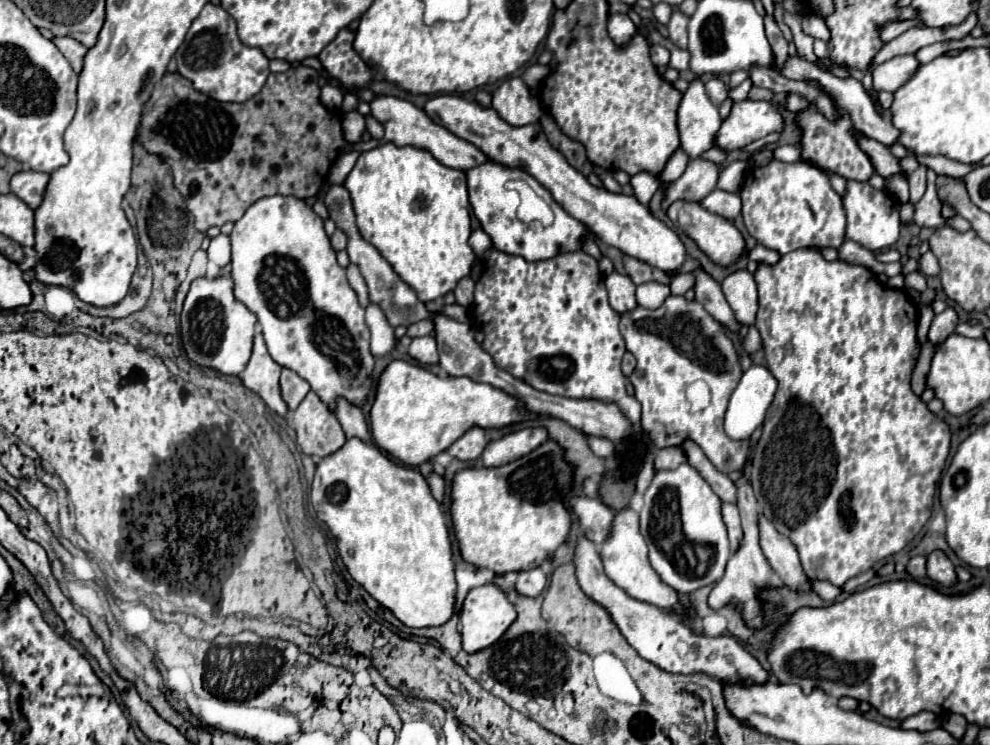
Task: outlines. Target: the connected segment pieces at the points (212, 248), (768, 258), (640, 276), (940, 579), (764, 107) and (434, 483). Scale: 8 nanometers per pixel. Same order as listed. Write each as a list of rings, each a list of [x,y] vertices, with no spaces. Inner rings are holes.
[[[219,233],[211,239],[211,245],[207,249],[207,255],[211,261],[215,261],[219,267],[225,267],[231,261],[231,239],[225,233]]]
[[[755,245],[751,251],[749,251],[749,259],[751,261],[763,261],[763,263],[777,263],[777,259],[779,259],[779,253],[777,251],[771,251],[771,249],[767,249],[767,247],[763,247],[763,245]]]
[[[625,257],[623,263],[625,263],[625,269],[627,269],[627,275],[631,277],[631,281],[635,285],[649,283],[649,281],[657,281],[657,283],[663,283],[663,285],[671,283],[669,275],[663,275],[663,271],[655,271],[655,267],[647,267],[647,263],[639,263],[639,259]]]
[[[931,551],[927,555],[927,575],[935,583],[941,583],[941,585],[947,585],[947,587],[951,587],[957,579],[953,563],[949,561],[949,557],[943,551]]]
[[[739,101],[733,103],[729,115],[723,119],[713,141],[725,151],[741,149],[755,139],[781,131],[783,119],[777,105],[771,101]]]
[[[431,473],[431,475],[427,477],[427,481],[429,481],[431,489],[433,489],[433,497],[435,497],[439,503],[443,503],[443,499],[445,499],[445,481],[443,481],[443,477],[439,477],[437,473]]]

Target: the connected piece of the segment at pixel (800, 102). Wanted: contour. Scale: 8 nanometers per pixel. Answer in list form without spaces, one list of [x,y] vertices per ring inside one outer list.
[[[787,93],[787,101],[785,101],[785,107],[787,107],[787,111],[793,111],[793,113],[797,113],[797,111],[805,109],[807,105],[809,105],[809,99],[805,99],[803,95],[797,95],[797,93]]]

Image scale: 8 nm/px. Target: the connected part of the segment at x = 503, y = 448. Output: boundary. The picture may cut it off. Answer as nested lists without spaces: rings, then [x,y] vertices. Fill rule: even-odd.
[[[527,427],[521,431],[509,433],[497,441],[491,441],[485,447],[485,451],[481,455],[481,463],[485,467],[507,465],[507,463],[531,453],[535,447],[539,447],[547,439],[549,439],[549,435],[547,435],[545,427]]]

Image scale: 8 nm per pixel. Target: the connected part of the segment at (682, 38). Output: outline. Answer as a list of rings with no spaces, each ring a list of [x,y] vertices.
[[[677,9],[677,11],[671,15],[671,21],[669,21],[669,25],[667,25],[667,29],[669,29],[669,39],[671,39],[677,47],[681,47],[681,49],[687,47],[687,23],[689,23],[689,17]]]

